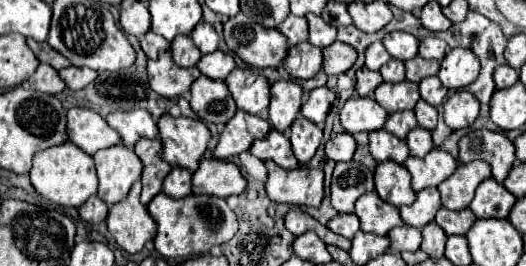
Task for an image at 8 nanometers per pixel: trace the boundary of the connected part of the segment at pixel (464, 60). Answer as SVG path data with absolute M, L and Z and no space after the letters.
M455 48L441 60L437 76L447 90L465 88L479 76L479 58L471 50Z

